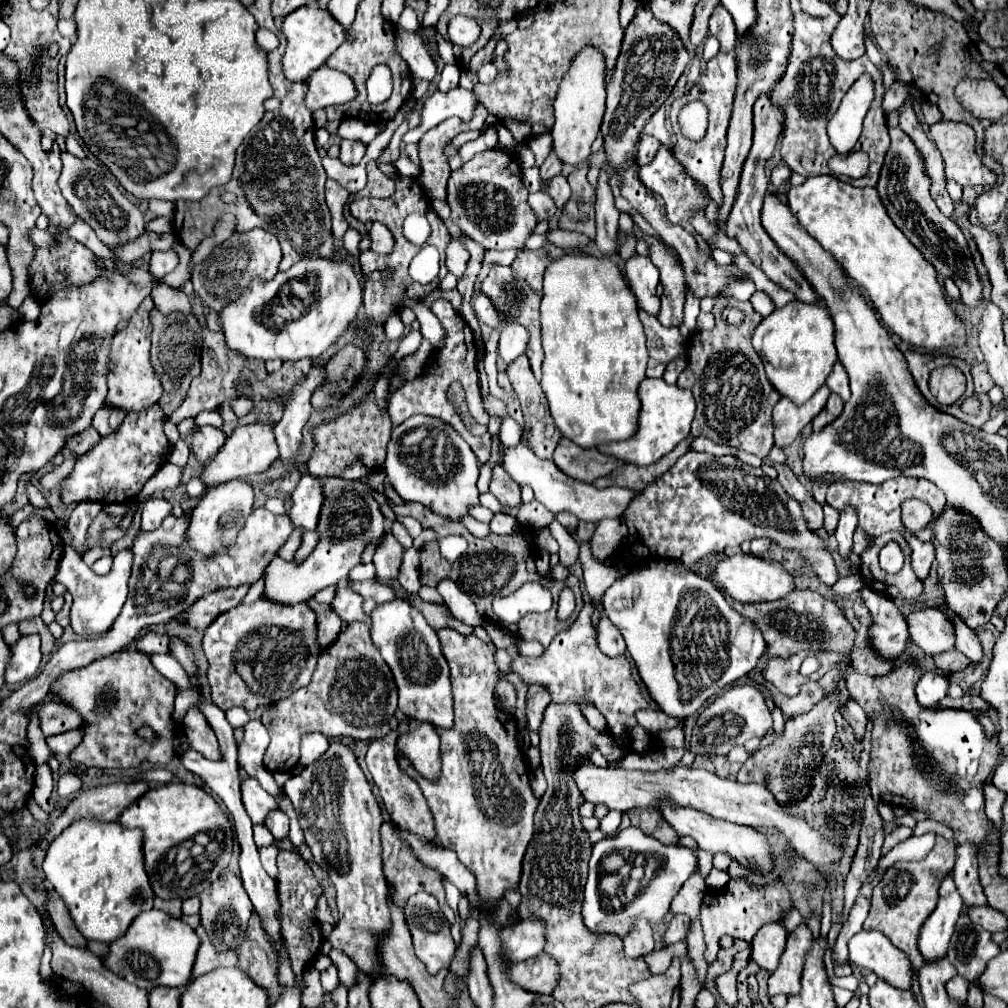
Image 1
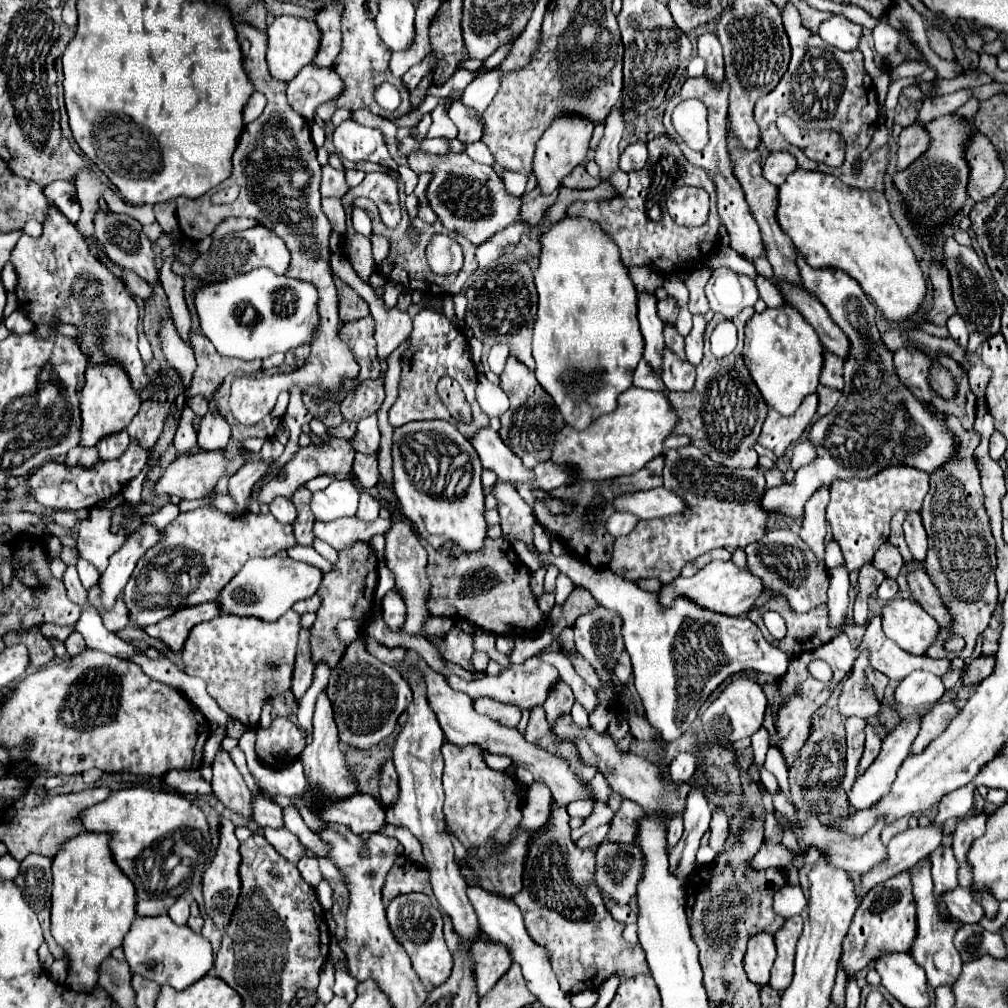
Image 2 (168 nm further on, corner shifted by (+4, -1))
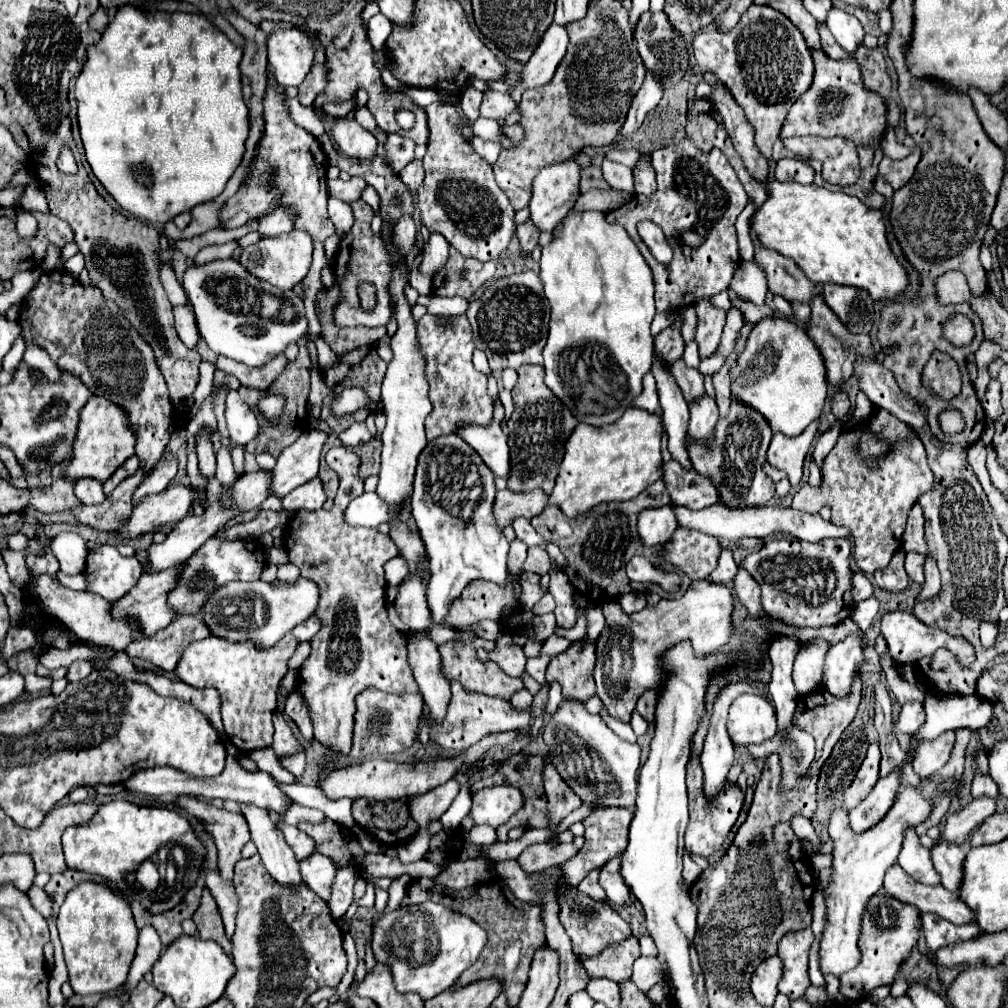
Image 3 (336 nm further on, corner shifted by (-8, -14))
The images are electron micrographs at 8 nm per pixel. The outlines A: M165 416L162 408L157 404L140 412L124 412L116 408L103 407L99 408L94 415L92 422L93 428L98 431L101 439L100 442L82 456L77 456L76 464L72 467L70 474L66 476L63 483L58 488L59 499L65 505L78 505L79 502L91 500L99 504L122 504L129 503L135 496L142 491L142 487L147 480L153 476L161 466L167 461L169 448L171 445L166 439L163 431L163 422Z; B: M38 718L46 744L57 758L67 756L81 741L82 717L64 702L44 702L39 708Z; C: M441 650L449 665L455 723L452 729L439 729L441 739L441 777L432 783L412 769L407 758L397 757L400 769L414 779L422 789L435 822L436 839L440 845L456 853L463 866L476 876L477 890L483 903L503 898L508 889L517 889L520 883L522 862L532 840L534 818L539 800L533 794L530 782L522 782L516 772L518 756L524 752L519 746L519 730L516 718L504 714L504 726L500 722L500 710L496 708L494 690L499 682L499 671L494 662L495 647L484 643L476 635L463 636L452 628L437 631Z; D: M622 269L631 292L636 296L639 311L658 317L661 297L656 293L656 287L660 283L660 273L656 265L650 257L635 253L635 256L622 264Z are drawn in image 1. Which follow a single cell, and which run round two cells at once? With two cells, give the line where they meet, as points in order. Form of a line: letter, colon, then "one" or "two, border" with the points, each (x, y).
A: two, border (126, 413), (120, 425), (113, 433), (101, 437)
B: two, border (80, 727), (78, 726), (74, 729), (46, 737)
C: one
D: one

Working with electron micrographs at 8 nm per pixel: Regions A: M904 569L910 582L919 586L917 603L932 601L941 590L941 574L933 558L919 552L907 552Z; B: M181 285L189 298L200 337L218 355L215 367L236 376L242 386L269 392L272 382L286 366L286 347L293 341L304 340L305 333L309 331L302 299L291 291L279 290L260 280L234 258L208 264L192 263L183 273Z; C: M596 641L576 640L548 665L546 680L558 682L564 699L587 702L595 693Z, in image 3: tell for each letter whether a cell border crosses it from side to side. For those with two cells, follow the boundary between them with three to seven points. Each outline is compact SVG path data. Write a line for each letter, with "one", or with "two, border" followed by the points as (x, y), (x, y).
A: two, border (927, 555), (922, 566), (923, 581), (919, 586)
B: two, border (284, 352), (281, 351), (265, 363), (256, 366), (247, 365), (225, 355), (218, 355)
C: one

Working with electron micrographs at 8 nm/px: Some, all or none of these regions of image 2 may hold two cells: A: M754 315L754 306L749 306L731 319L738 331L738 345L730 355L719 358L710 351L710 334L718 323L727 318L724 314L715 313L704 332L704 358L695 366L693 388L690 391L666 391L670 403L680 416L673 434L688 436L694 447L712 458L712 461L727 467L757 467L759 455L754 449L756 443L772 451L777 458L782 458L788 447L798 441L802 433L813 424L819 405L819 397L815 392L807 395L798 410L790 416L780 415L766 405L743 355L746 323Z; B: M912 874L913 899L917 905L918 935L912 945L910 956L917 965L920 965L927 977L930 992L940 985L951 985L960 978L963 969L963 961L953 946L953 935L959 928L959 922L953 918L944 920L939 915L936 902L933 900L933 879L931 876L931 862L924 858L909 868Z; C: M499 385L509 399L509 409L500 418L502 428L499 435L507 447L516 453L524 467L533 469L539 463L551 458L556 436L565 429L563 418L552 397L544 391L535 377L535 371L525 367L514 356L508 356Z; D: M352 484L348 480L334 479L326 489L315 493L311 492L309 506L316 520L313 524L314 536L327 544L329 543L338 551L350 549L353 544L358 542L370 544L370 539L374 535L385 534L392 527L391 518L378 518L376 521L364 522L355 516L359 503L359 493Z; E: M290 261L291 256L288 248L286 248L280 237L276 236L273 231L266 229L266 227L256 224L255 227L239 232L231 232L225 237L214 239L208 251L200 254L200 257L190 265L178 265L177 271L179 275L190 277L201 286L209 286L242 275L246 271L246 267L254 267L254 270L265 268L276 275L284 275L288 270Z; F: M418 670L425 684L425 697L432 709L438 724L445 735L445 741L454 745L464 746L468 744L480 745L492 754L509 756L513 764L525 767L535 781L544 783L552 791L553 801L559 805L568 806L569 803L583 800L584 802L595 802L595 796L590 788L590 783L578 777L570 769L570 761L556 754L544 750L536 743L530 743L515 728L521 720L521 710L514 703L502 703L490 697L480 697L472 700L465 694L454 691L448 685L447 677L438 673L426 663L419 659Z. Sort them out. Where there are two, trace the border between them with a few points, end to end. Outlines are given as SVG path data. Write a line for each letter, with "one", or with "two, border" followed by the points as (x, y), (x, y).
A: two, border (769, 409), (761, 424), (757, 442)
B: one
C: one
D: two, border (354, 516), (338, 517), (329, 521), (316, 521)
E: one
F: two, border (473, 700), (472, 705), (480, 714), (487, 715), (506, 726), (514, 728)

